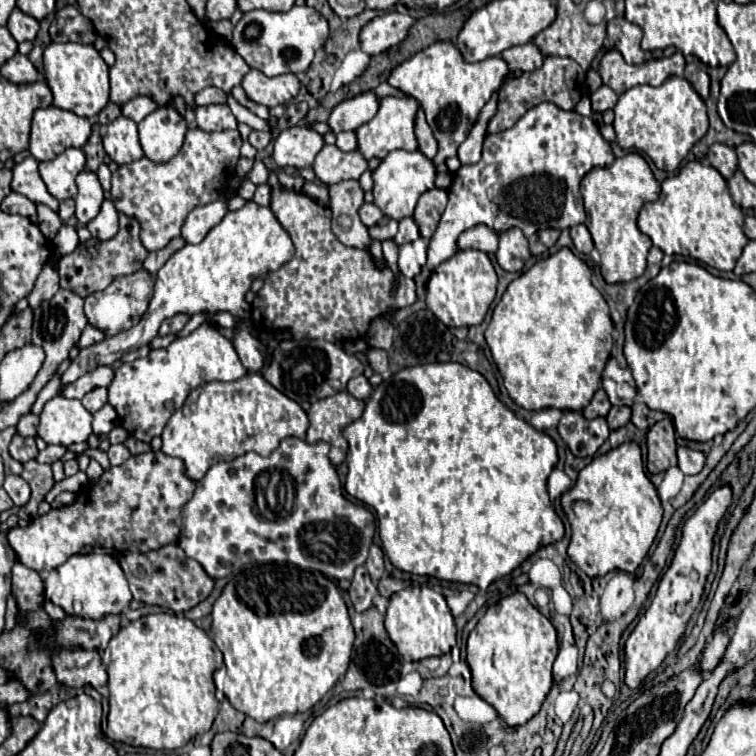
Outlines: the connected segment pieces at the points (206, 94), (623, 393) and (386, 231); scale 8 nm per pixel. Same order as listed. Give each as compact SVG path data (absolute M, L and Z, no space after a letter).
M205 88L201 94L195 98L197 106L207 106L207 104L227 104L227 94L219 88Z
M603 380L603 388L613 406L633 406L637 390L629 384L617 384L615 380Z
M389 220L385 226L379 226L379 228L373 230L373 238L377 238L379 242L389 240L389 238L393 238L395 234L397 234L397 222L395 222L395 220Z

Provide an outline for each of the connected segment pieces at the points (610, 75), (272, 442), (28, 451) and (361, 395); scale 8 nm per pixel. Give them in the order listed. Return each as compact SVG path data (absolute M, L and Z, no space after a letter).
M607 50L599 60L597 72L605 86L615 94L629 90L637 84L661 86L669 76L683 76L685 58L681 52L675 52L667 58L653 58L643 64L627 64L619 50Z
M249 372L235 382L207 382L195 388L171 420L167 422L161 438L163 452L177 456L185 462L187 474L201 480L213 460L233 460L245 452L259 452L269 456L283 438L305 438L309 428L303 408L273 388L261 374Z
M15 434L15 436L13 436L13 440L11 440L11 444L9 444L9 452L11 452L11 456L13 456L15 460L19 460L21 464L27 462L27 460L37 458L37 454L39 454L39 450L37 450L37 446L35 446L35 438L25 438L25 436L21 436L21 434Z
M357 376L357 378L351 378L349 384L347 384L347 392L353 394L355 398L359 400L365 400L369 398L371 394L371 386L369 386L369 380L365 376Z

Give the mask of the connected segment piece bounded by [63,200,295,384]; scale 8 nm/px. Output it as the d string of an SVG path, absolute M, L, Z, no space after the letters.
M249 200L241 210L227 212L225 218L209 230L201 244L185 244L157 272L155 292L141 322L125 332L119 332L117 336L105 338L99 344L81 348L79 356L63 372L63 384L75 382L79 376L95 370L95 366L113 364L123 354L147 346L157 336L161 322L179 312L231 312L235 318L249 320L249 304L245 302L245 292L251 288L251 282L255 278L263 278L273 270L279 270L293 258L293 254L295 250L289 234L283 230L267 206L259 206Z

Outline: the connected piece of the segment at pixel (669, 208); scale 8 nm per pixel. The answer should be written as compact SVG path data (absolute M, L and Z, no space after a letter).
M687 162L675 176L665 178L661 184L661 194L655 202L647 202L639 212L639 228L651 238L651 242L665 254L691 256L717 270L733 270L741 250L749 242L743 232L745 214L733 202L725 178L713 166L701 166L701 162Z

